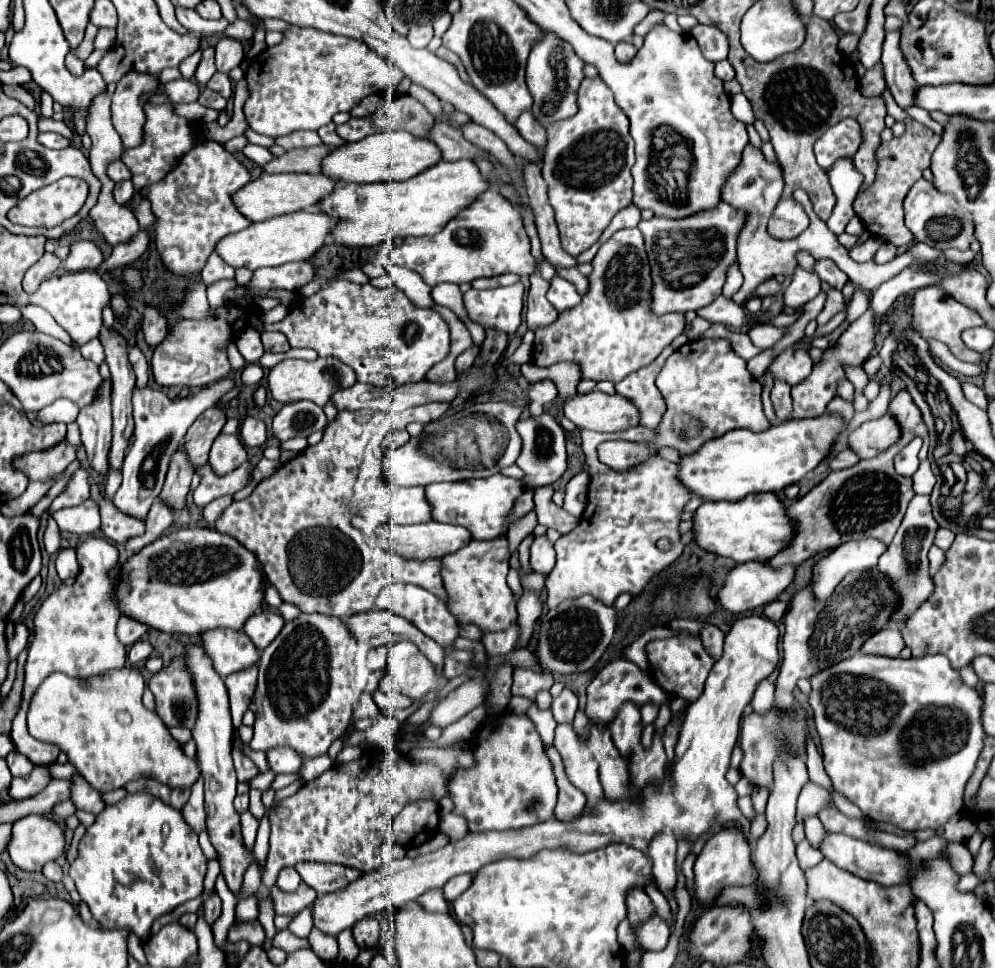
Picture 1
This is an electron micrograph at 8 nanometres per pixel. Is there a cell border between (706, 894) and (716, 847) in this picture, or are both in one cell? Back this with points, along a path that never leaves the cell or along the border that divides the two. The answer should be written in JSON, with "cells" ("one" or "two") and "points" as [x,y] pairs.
{"cells":"one","points":[[715,872]]}

